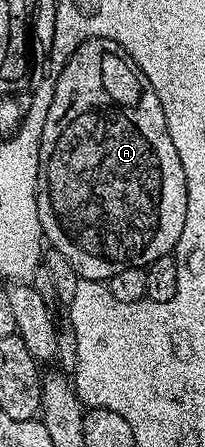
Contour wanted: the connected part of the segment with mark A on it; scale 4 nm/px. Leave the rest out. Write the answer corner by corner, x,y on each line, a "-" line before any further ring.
87,39
66,61
62,73
54,81
54,97
50,101
50,109
46,113
46,125
42,129
40,142
40,160
38,161
38,181
36,182
36,204
38,205
38,221
43,238
50,242
51,250
62,253
66,261
76,270
77,276
84,281
106,281
114,277
114,273
122,273
122,269
131,267
147,268
148,264
158,261
158,257
173,254
178,237
182,237
182,229
186,225
186,173
182,173
182,161
178,161
178,149
174,149
174,141
170,141
170,133
166,129
166,117
162,113
162,101
158,101
158,93
154,93
151,85
140,74
135,61
128,58
124,48
109,39

